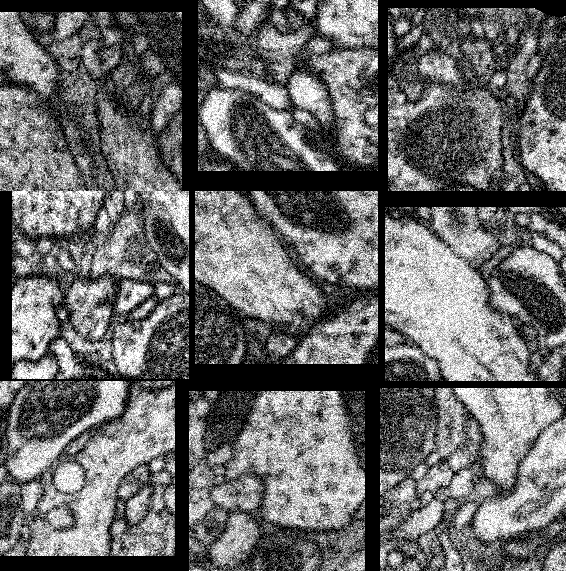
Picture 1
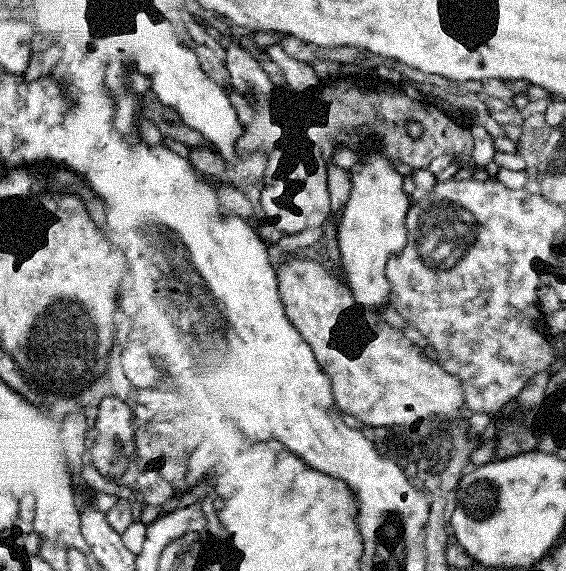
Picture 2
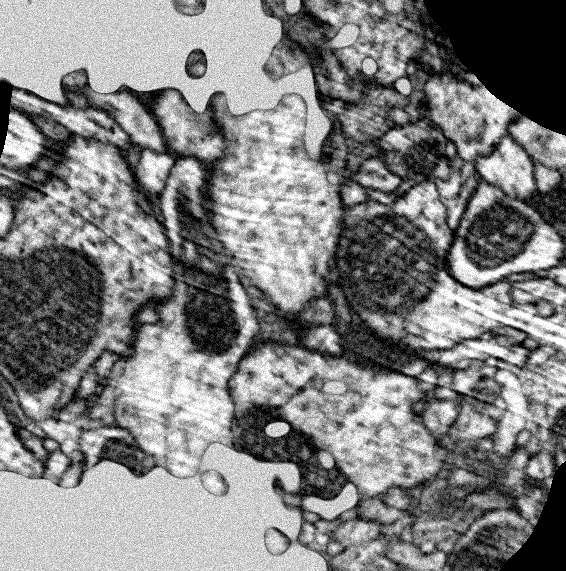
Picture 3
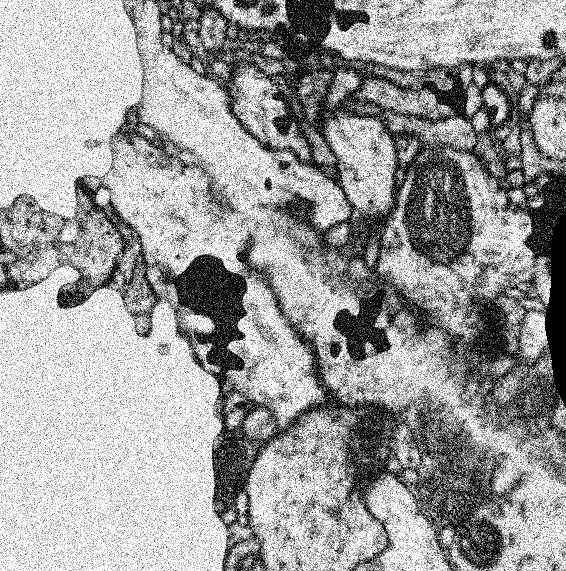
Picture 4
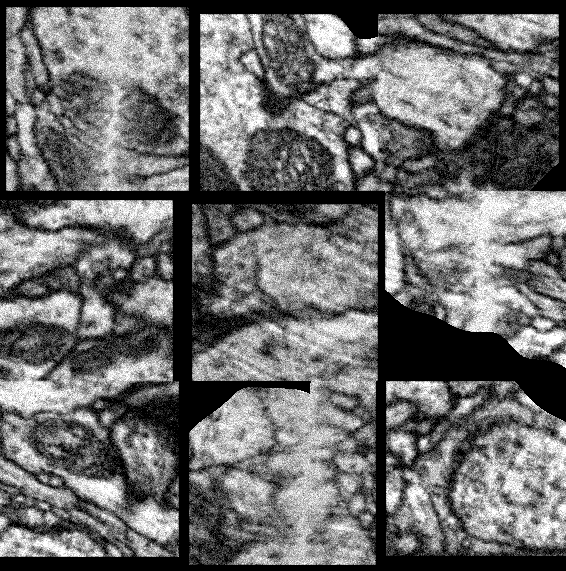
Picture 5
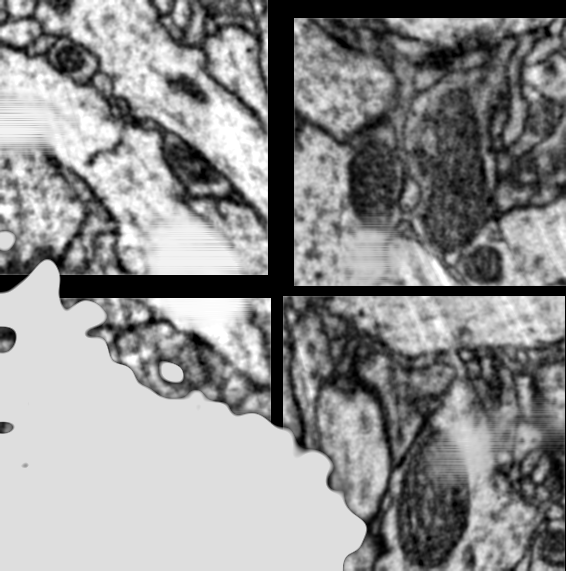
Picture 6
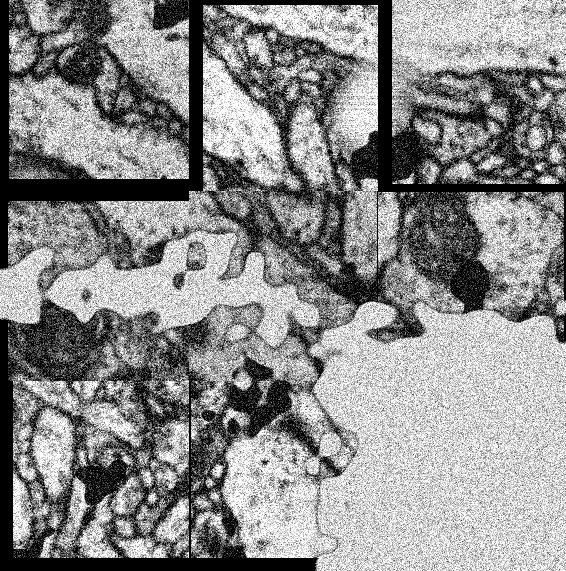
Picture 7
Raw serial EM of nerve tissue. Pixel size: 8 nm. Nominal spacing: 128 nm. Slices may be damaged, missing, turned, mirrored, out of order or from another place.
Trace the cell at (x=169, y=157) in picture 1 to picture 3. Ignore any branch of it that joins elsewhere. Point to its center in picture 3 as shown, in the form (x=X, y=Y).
(x=185, y=131)

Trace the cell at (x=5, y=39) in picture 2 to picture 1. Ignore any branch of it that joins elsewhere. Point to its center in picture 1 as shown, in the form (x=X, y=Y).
(x=71, y=17)

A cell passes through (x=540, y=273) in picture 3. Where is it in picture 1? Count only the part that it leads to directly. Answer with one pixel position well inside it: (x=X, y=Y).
(x=32, y=491)

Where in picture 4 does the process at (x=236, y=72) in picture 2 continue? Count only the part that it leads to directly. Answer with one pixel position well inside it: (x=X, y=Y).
(x=211, y=26)

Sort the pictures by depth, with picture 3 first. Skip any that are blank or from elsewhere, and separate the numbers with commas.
3, 1, 5, 6, 4, 7, 2

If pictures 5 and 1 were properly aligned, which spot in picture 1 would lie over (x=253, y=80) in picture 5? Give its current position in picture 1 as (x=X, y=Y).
(x=93, y=427)

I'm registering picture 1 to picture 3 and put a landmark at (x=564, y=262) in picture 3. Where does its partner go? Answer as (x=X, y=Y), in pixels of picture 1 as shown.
(x=36, y=467)

